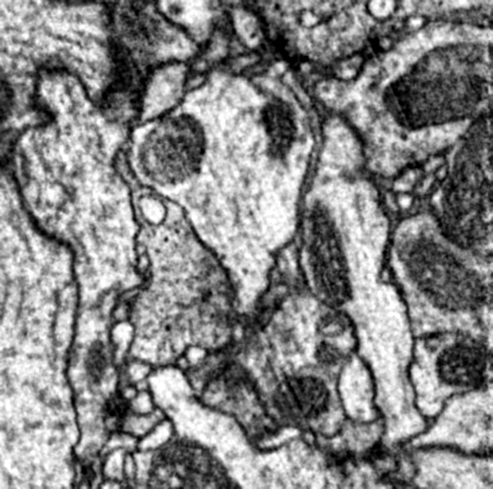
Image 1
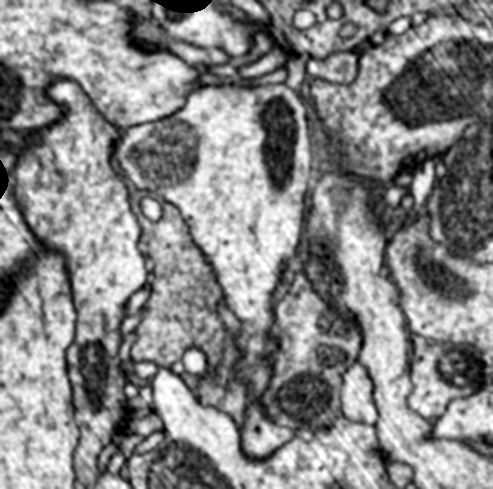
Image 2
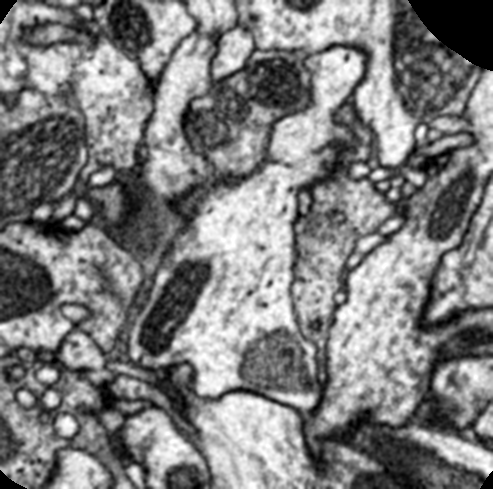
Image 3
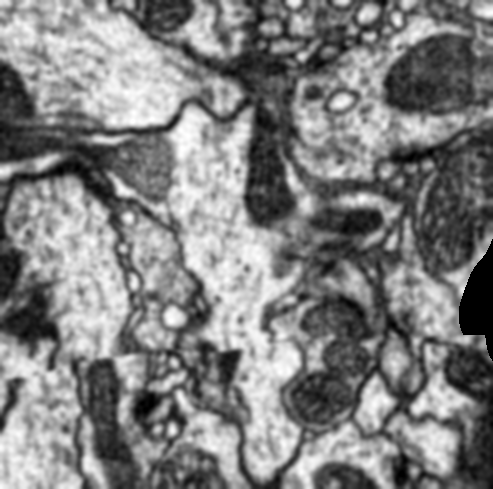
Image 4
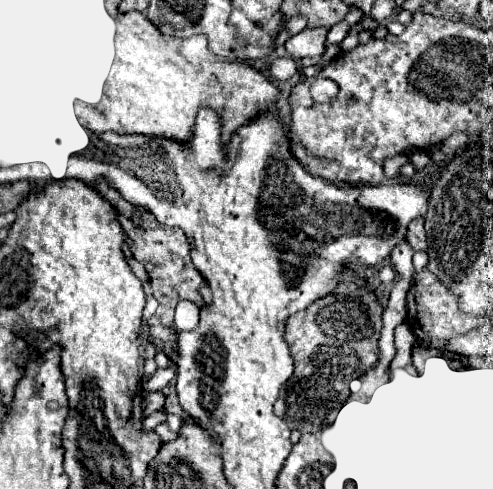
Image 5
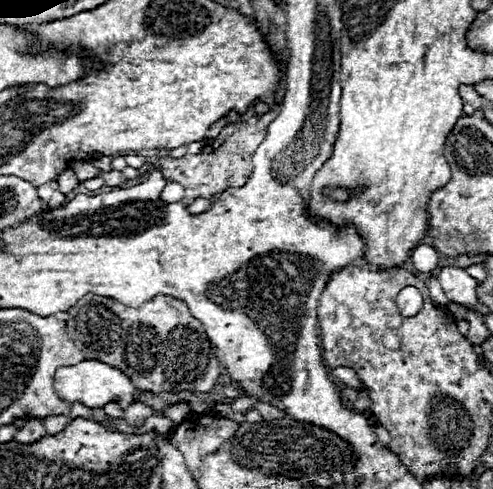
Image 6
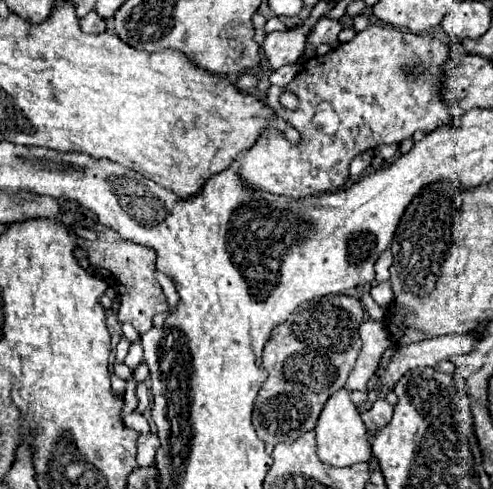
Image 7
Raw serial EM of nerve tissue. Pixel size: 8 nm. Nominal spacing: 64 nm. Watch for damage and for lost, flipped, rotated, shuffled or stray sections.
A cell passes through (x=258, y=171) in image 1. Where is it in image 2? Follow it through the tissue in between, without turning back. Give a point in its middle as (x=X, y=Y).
(x=236, y=160)

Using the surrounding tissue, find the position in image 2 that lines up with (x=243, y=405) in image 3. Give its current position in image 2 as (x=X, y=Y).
(x=166, y=106)

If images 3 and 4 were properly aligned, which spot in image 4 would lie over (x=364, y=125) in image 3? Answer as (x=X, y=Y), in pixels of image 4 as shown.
(x=220, y=407)

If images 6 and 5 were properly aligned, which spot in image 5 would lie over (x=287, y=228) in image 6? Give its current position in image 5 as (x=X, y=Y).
(x=235, y=202)

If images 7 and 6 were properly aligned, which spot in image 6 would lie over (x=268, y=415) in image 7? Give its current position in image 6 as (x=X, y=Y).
(x=93, y=311)

